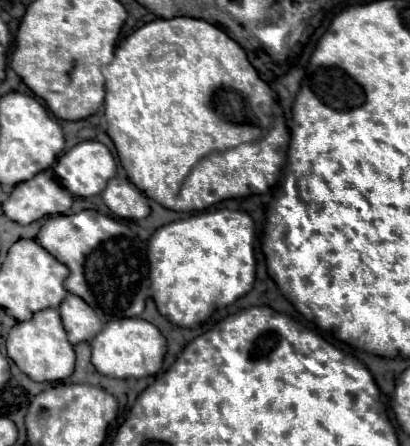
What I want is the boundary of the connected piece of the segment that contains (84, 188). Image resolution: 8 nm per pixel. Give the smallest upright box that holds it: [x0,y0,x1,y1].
[54,141,116,197]

